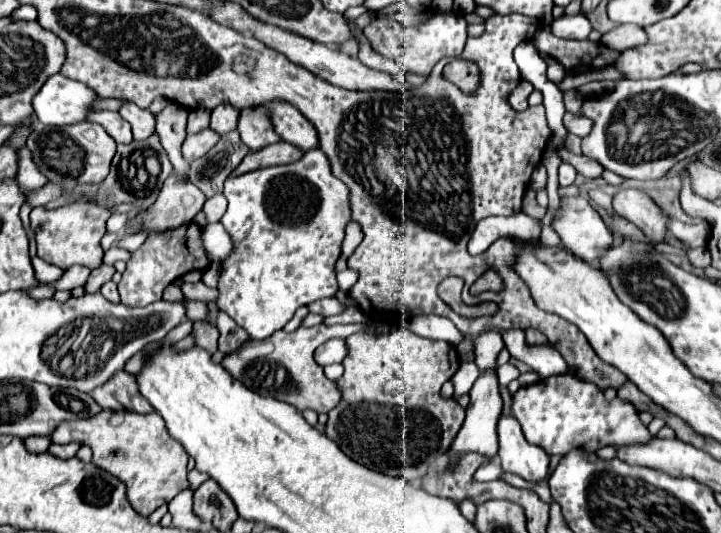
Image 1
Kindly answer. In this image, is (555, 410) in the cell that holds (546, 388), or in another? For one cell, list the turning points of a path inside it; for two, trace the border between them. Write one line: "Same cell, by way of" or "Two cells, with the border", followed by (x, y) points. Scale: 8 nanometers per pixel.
Same cell, by way of (553, 401)

